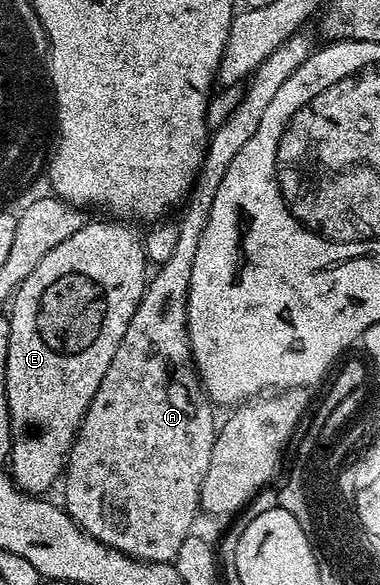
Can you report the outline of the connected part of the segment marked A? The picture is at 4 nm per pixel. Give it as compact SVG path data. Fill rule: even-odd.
M301 31L286 39L286 43L282 43L282 47L278 47L278 51L274 51L266 63L256 68L226 123L210 133L208 148L204 150L204 162L200 165L196 183L186 199L188 207L176 229L176 242L168 258L161 263L160 270L157 273L155 270L149 276L142 299L134 311L134 319L130 319L126 335L122 335L122 343L118 343L114 359L110 359L110 367L106 367L106 375L102 375L102 383L82 419L80 430L76 432L72 450L68 453L62 474L64 512L69 513L76 524L91 537L139 561L171 562L178 555L182 541L193 532L196 513L201 512L200 488L210 467L218 420L212 414L214 405L196 371L196 362L192 360L192 344L188 341L188 292L190 275L194 271L194 255L208 222L210 207L214 207L214 195L218 195L218 187L230 163L234 163L234 155L238 155L238 151L250 143L250 135L258 131L262 114L266 112L266 107L270 107L274 95L278 95L278 87L282 87L282 83L286 83L286 79L290 79L290 75L294 75L294 71L298 71L298 67L302 67L302 63L313 56L314 44L306 34Z

